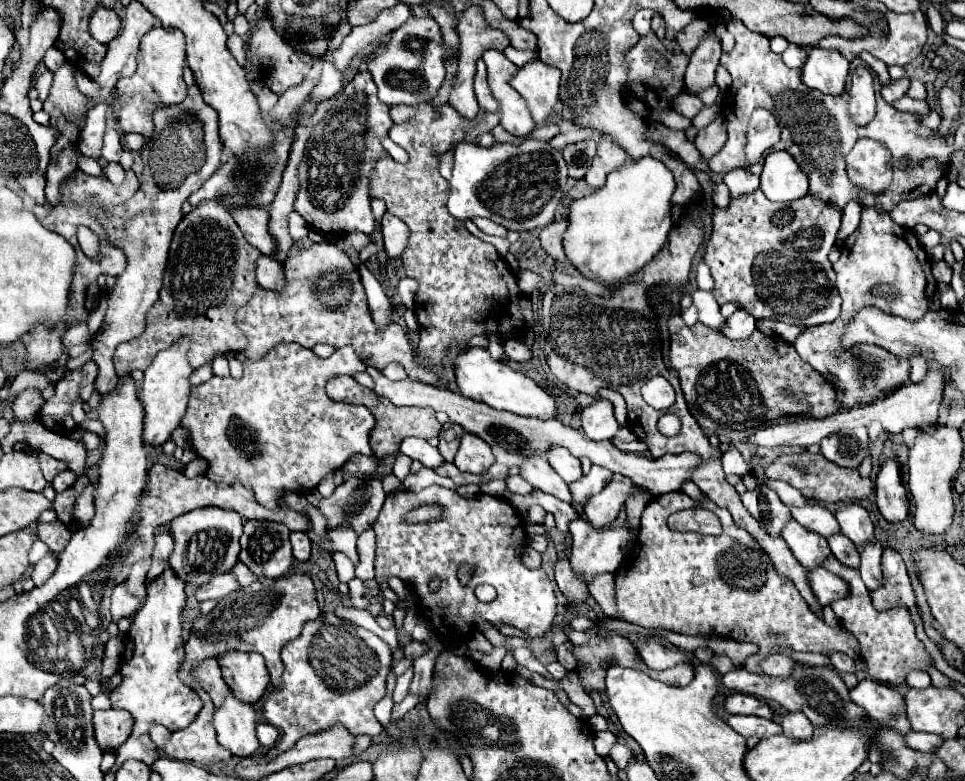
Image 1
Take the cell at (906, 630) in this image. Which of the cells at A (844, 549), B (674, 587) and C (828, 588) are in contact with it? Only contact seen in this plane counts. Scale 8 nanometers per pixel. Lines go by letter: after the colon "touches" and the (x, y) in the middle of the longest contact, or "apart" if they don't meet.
A: touches (843, 564)
B: touches (855, 638)
C: touches (841, 578)

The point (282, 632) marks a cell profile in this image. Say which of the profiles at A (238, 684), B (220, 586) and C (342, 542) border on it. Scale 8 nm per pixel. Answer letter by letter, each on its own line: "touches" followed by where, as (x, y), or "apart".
A: touches (241, 651)
B: touches (229, 593)
C: apart

